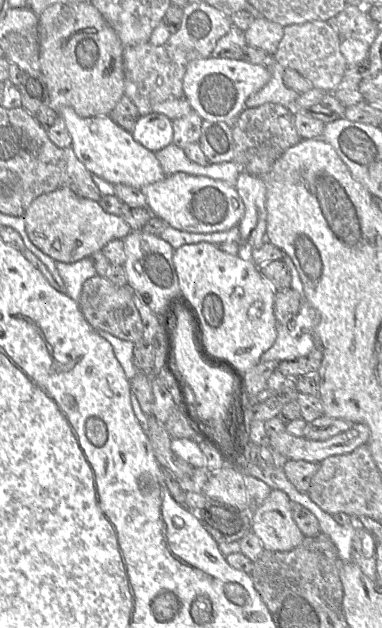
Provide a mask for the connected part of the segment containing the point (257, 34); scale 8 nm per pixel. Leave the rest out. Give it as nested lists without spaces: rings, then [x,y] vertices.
[[[266,18],[254,19],[245,31],[248,46],[262,49],[274,55],[283,37],[284,27]]]

